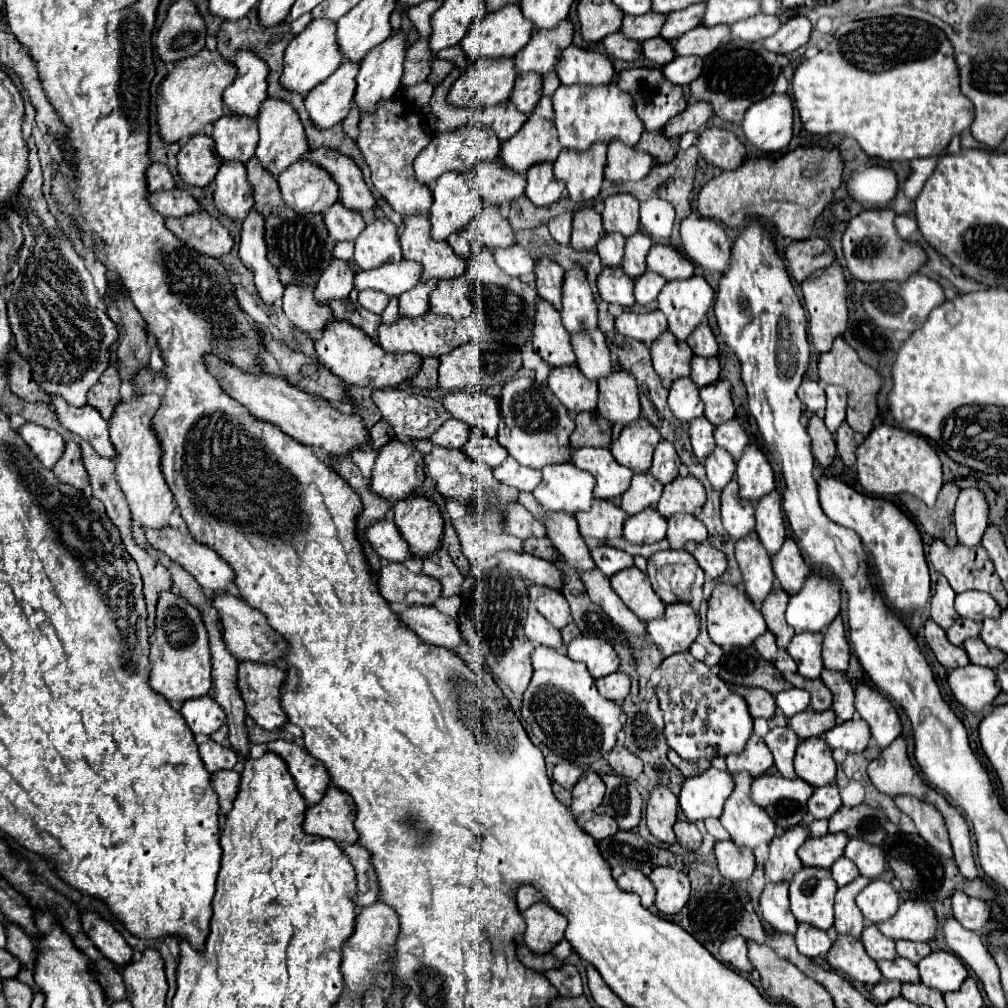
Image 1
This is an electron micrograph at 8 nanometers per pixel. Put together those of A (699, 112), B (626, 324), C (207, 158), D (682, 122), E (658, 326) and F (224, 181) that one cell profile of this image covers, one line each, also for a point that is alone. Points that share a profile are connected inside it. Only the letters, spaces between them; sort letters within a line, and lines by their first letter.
A D
B E
C
F

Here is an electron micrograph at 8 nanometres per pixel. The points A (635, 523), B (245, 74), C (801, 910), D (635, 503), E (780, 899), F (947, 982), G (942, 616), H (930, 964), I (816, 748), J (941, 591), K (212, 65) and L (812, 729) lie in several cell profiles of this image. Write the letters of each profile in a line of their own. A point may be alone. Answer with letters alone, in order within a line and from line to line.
A
B
C
D
E
F H
G J
I
K
L

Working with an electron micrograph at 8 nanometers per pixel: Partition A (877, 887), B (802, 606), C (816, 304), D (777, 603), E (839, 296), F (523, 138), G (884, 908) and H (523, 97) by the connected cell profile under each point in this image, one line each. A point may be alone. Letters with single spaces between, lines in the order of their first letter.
A G
B
C E
D
F
H

